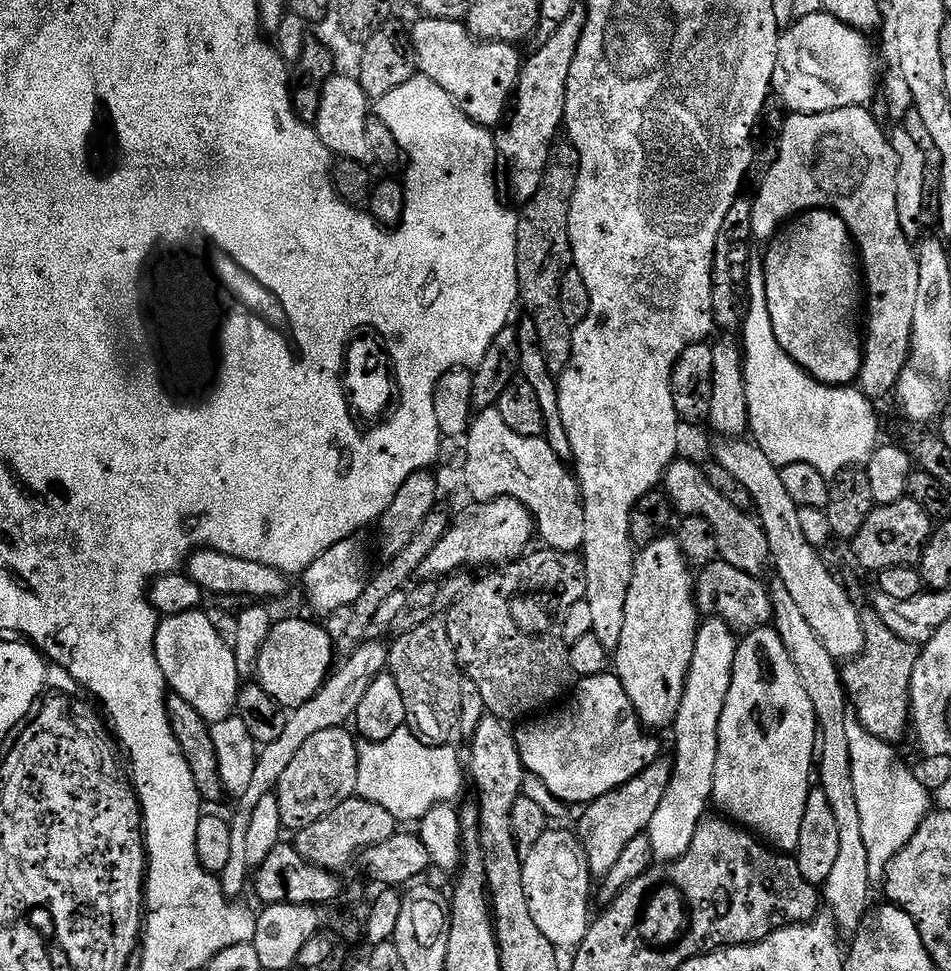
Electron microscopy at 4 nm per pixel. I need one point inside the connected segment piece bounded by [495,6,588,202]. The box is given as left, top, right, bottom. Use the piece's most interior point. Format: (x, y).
(524, 146)

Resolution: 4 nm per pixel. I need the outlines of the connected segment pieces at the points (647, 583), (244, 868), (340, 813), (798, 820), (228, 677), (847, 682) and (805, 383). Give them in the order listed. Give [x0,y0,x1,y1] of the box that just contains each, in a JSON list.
[[614,538,698,730],[218,639,389,898],[294,798,398,870],[711,627,818,854],[154,611,242,725],[843,614,918,746],[742,258,881,478]]

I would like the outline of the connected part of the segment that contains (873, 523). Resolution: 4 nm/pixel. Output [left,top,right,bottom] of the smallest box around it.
[850,498,934,574]

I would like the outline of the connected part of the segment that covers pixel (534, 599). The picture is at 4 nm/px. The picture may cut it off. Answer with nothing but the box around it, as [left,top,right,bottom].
[446,546,586,722]

